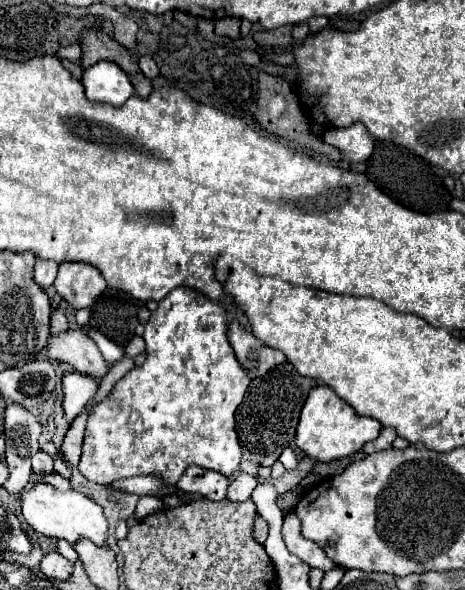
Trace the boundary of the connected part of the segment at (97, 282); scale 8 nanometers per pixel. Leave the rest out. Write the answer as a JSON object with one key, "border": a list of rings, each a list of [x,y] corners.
{"border":[[[64,262],[58,268],[54,288],[74,308],[88,308],[104,292],[106,280],[92,264]]]}

